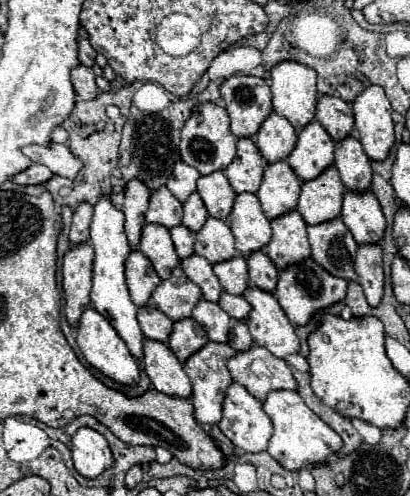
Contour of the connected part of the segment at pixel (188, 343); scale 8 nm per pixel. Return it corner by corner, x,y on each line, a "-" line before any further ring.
182,318
182,320
174,322
168,346
176,354
176,358
180,362
184,362
190,354
200,350
206,342
208,342
206,330
192,318

